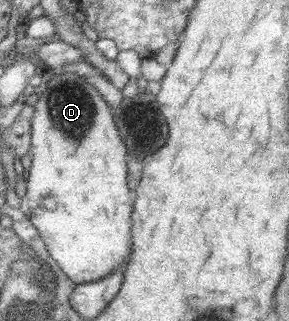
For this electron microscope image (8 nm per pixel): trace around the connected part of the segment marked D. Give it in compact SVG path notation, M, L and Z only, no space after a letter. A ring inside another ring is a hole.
M48 72L47 79L48 90L37 103L33 123L33 167L28 175L28 192L22 199L21 208L39 230L53 259L77 284L102 281L125 267L135 250L136 202L132 201L128 171L131 155L110 103L96 86L80 77L80 73ZM48 197L55 199L57 208L44 208Z

